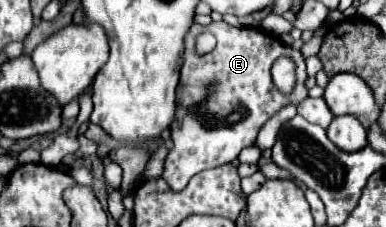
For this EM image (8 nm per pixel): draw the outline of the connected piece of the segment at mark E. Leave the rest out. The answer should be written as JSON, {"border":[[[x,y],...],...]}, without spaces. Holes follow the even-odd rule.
{"border":[[[212,22],[210,26],[194,24],[184,44],[184,64],[176,88],[178,110],[170,130],[174,148],[166,156],[162,174],[172,190],[182,190],[194,174],[206,168],[230,164],[242,148],[254,144],[258,130],[268,122],[268,118],[288,104],[300,104],[308,96],[302,52],[284,46],[276,36],[266,34],[260,28],[234,28],[226,22]],[[204,30],[212,32],[218,38],[218,44],[210,54],[196,56],[194,42]],[[280,56],[290,56],[296,62],[298,80],[290,96],[282,96],[270,78],[270,68]],[[236,118],[238,122],[228,122]]]}

